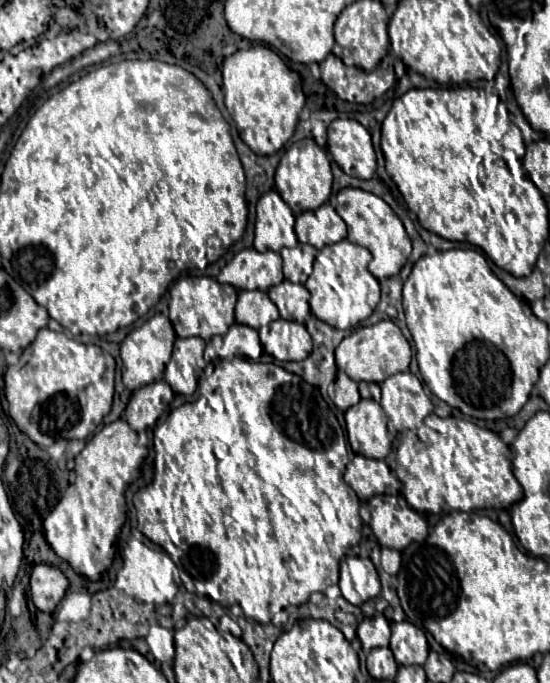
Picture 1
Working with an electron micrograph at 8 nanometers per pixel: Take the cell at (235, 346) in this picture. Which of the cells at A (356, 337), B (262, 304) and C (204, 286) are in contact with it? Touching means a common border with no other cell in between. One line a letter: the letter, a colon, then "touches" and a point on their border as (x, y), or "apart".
A: apart
B: touches (247, 325)
C: touches (223, 334)

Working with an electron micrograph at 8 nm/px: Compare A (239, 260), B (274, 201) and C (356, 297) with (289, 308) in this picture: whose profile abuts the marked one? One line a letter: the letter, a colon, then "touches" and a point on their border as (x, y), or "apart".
A: touches (274, 286)
B: apart
C: touches (309, 298)

